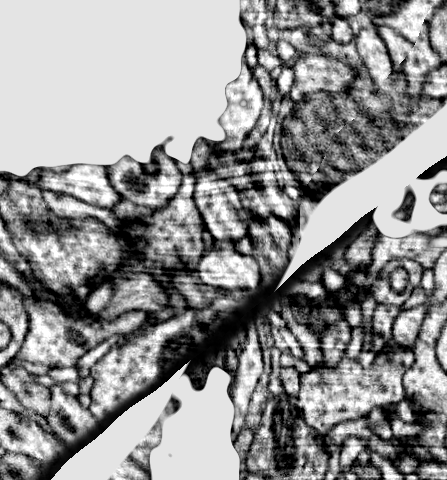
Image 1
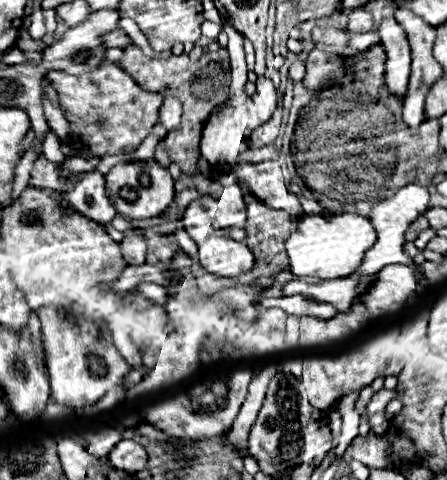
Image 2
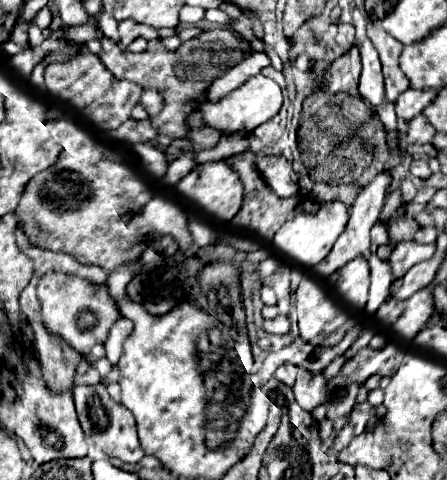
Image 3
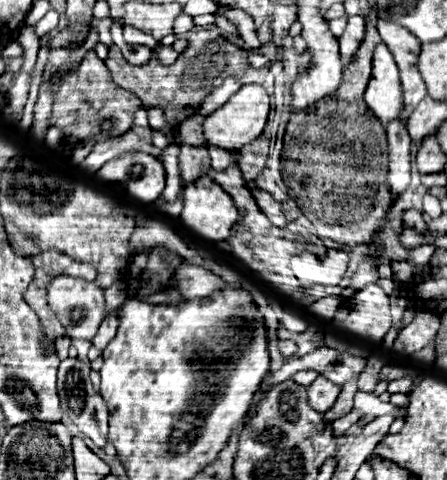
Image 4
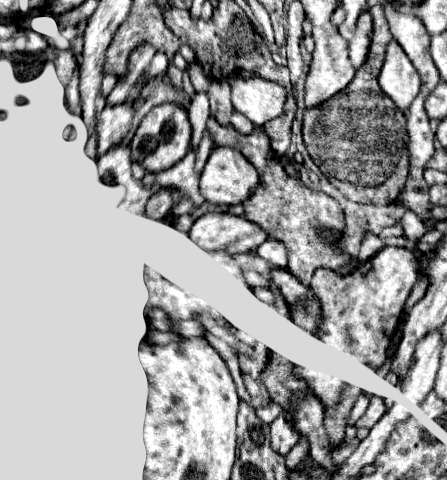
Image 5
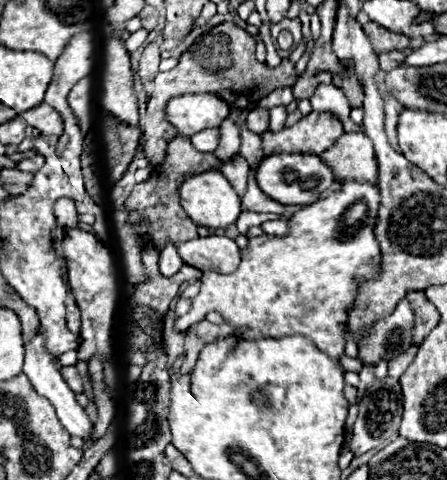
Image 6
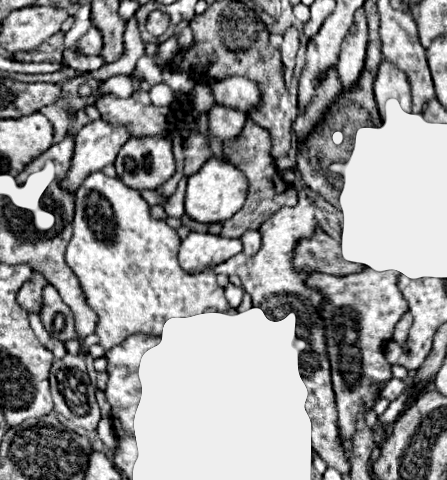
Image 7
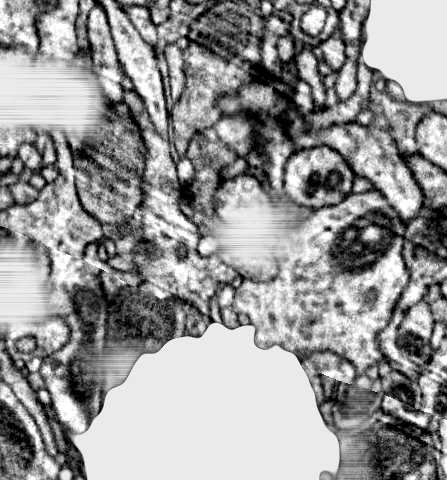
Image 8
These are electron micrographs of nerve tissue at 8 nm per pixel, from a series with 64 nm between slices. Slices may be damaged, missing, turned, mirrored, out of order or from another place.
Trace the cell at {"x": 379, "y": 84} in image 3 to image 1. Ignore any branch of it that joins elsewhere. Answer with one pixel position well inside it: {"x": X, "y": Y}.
{"x": 376, "y": 55}

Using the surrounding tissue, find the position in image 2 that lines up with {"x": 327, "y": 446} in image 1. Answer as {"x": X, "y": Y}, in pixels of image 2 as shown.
{"x": 330, "y": 430}

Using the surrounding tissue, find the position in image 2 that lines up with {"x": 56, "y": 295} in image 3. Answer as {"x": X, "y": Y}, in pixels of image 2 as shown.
{"x": 61, "y": 339}

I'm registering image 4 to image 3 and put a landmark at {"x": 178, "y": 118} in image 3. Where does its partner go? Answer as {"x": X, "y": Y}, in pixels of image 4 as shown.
{"x": 178, "y": 129}

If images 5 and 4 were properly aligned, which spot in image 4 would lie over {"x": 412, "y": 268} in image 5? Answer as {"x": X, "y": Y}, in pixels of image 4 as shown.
{"x": 388, "y": 306}

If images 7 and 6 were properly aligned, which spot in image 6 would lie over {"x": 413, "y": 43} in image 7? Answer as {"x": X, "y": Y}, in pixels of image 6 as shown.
{"x": 68, "y": 58}

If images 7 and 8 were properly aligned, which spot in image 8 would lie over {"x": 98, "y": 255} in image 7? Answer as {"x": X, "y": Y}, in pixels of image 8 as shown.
{"x": 367, "y": 272}

